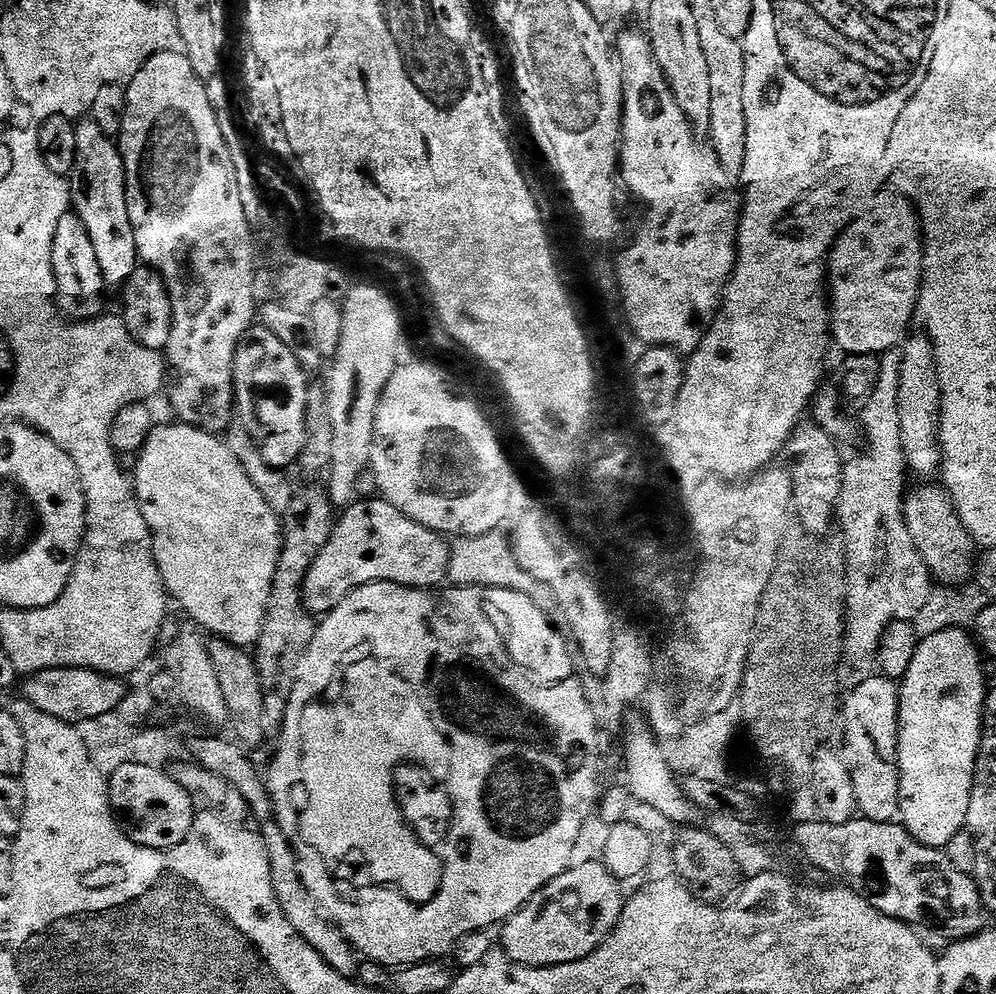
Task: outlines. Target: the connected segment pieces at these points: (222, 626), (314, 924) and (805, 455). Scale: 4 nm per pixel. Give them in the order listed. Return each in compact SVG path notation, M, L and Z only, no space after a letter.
M176 422L173 428L168 428L164 433L161 431L149 443L143 452L139 453L140 465L134 472L134 484L138 489L138 495L146 505L149 515L149 523L152 525L154 543L156 546L157 560L169 588L170 596L184 607L184 612L200 628L209 632L209 637L224 640L233 644L236 648L252 650L252 647L259 645L265 639L266 629L270 621L270 609L274 604L274 589L276 587L276 576L280 570L281 557L284 554L286 545L285 529L280 529L281 517L268 505L268 499L258 490L258 486L246 474L246 470L240 464L240 457L235 451L232 452L223 444L219 435L211 432L204 432L200 428L193 428L192 425L183 422Z
M196 738L189 741L189 753L201 768L210 770L218 777L226 779L240 794L246 799L248 805L252 808L252 815L255 821L268 820L261 828L258 828L259 835L262 837L264 845L268 848L268 857L270 858L270 868L272 870L272 881L276 890L276 897L286 914L286 918L302 934L306 943L324 959L338 974L349 978L355 977L356 960L358 953L352 947L347 938L343 936L340 929L323 915L312 895L306 890L302 882L300 873L300 861L296 858L296 849L293 844L284 837L283 830L276 823L273 816L275 808L272 805L272 799L268 792L267 781L262 772L256 768L255 764L246 756L243 747L240 747L233 741L226 741L220 738Z
M808 422L796 429L795 435L788 441L786 452L792 455L792 492L794 495L794 508L801 520L812 532L824 532L834 524L834 513L840 503L840 495L844 489L844 469L846 460L840 457L841 445L837 440L826 434L816 423Z

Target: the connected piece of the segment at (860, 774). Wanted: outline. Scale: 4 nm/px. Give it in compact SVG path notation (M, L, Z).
M876 674L864 680L842 704L842 732L848 739L847 759L850 761L854 792L859 815L874 823L890 824L900 815L900 688L892 680Z

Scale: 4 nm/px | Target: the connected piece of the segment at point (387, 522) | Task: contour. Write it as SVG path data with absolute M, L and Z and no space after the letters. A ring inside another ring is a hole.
M383 498L373 499L369 504L372 505L368 513L349 532L337 531L308 569L302 600L309 613L331 613L357 588L368 584L400 584L403 588L436 590L449 579L452 553L441 533L431 532L414 522Z

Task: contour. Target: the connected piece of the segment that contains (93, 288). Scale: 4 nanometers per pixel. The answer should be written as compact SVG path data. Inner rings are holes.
M75 211L67 212L58 222L58 230L54 230L52 265L58 303L65 317L76 322L87 322L105 315L106 285L102 278L102 266L98 266L98 254L94 254L94 242L90 242L90 234L86 226L82 226L82 218L78 218Z

